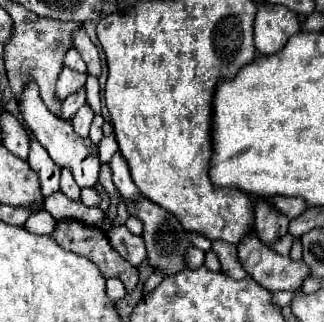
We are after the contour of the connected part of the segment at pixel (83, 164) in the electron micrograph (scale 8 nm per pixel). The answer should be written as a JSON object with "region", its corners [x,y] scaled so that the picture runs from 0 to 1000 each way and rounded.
{"region":[[[111,252],[80,258],[62,307],[56,307],[56,339],[74,363],[74,376],[86,382],[93,407],[111,419],[111,432],[123,438],[123,450],[154,475],[154,488],[167,494],[167,506],[179,506],[185,519],[210,519],[228,543],[228,562],[241,568],[247,587],[259,581],[290,581],[302,568],[302,531],[309,531],[309,506],[302,506],[302,457],[278,444],[278,432],[253,432],[235,425],[222,382],[216,376],[179,376],[179,363],[167,351],[148,345],[148,332],[136,326],[136,314],[123,307]]]}

